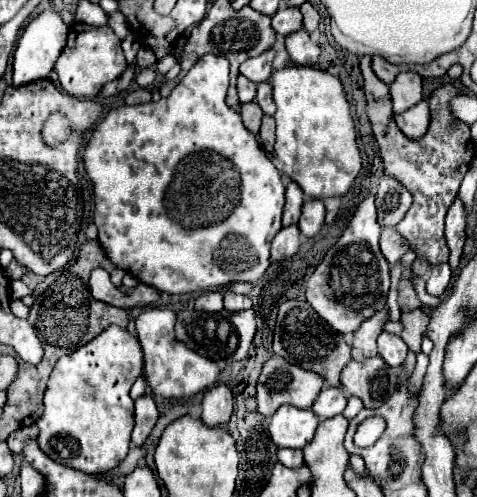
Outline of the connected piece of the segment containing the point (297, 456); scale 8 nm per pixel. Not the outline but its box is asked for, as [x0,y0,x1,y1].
[277,448,303,469]

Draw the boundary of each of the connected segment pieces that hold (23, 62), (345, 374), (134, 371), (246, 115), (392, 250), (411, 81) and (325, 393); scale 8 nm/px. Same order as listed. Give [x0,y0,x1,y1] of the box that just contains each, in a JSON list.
[[14,8,68,86],[342,356,394,408],[36,326,142,476],[240,102,264,134],[380,228,412,264],[390,72,422,112],[312,388,346,420]]

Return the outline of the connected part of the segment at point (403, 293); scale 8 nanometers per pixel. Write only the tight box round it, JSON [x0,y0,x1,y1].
[398,280,420,312]

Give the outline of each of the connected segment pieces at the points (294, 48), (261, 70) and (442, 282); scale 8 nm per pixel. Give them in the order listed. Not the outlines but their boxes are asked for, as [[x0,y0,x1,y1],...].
[[286,28,320,66],[240,50,274,84],[426,262,452,296]]

